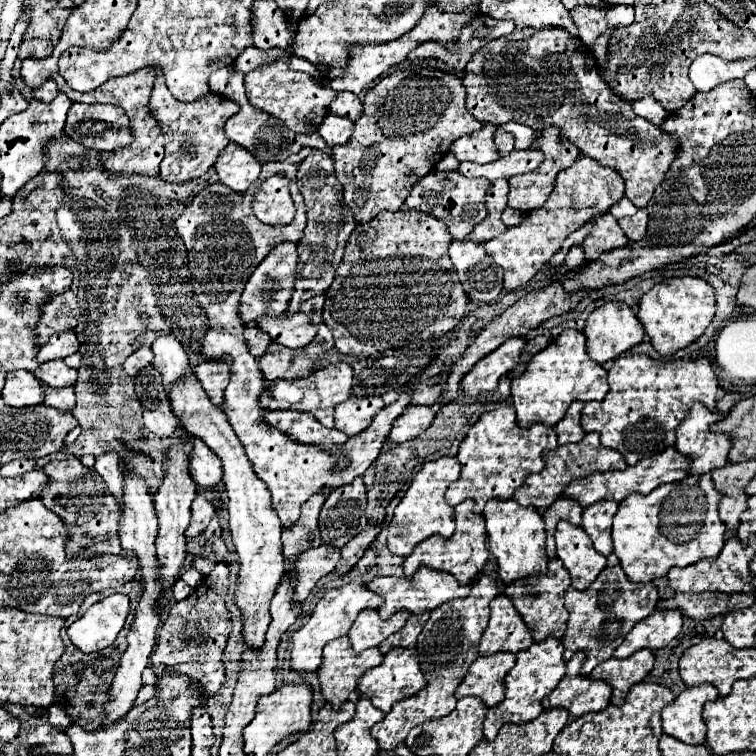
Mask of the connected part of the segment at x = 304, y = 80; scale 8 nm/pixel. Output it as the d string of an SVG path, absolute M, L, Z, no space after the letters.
M281 56L281 58L273 60L271 64L265 64L265 66L259 66L255 70L247 72L245 88L247 88L249 104L253 108L263 110L263 112L283 120L293 132L303 132L303 134L311 134L321 126L325 114L329 112L327 110L329 104L337 96L337 92L333 88L317 84L309 74L291 70L289 56Z

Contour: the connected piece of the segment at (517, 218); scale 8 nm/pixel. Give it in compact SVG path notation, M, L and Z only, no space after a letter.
M505 208L503 216L501 216L505 226L517 226L517 224L523 222L521 218L523 218L523 212L517 212L517 210L511 210L511 208Z

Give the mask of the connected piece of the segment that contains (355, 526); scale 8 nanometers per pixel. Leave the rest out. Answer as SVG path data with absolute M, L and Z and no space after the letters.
M357 478L347 486L335 488L335 492L327 496L319 518L323 544L343 548L353 536L357 536L367 526L365 494L365 484L361 478Z

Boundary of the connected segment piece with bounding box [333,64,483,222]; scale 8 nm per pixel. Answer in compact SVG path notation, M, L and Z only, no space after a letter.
M413 64L381 78L365 94L363 108L363 116L355 122L353 140L345 146L333 148L337 180L343 184L345 202L353 210L357 222L369 222L383 210L397 212L411 194L411 188L449 152L451 144L457 138L477 132L483 126L481 122L473 120L473 116L465 108L465 86L461 78Z

